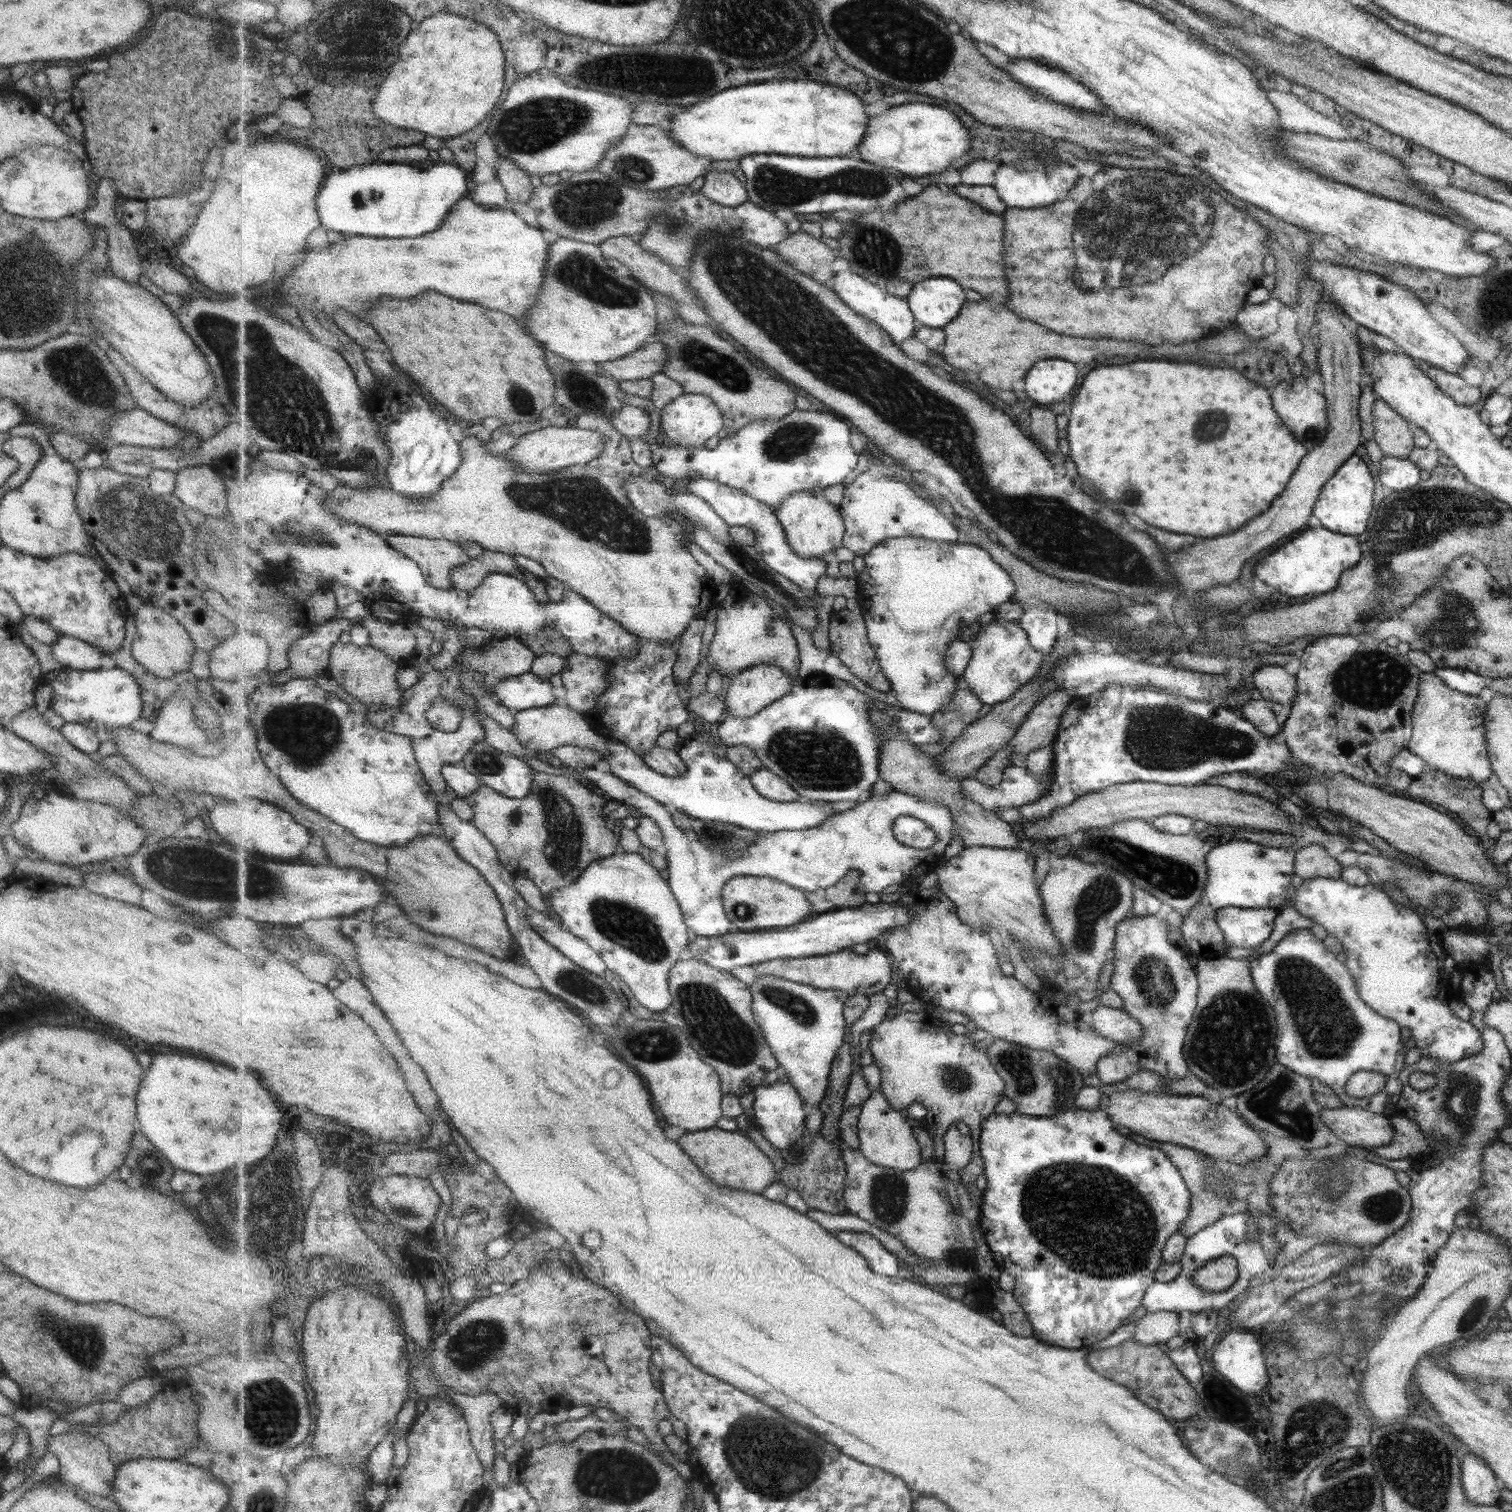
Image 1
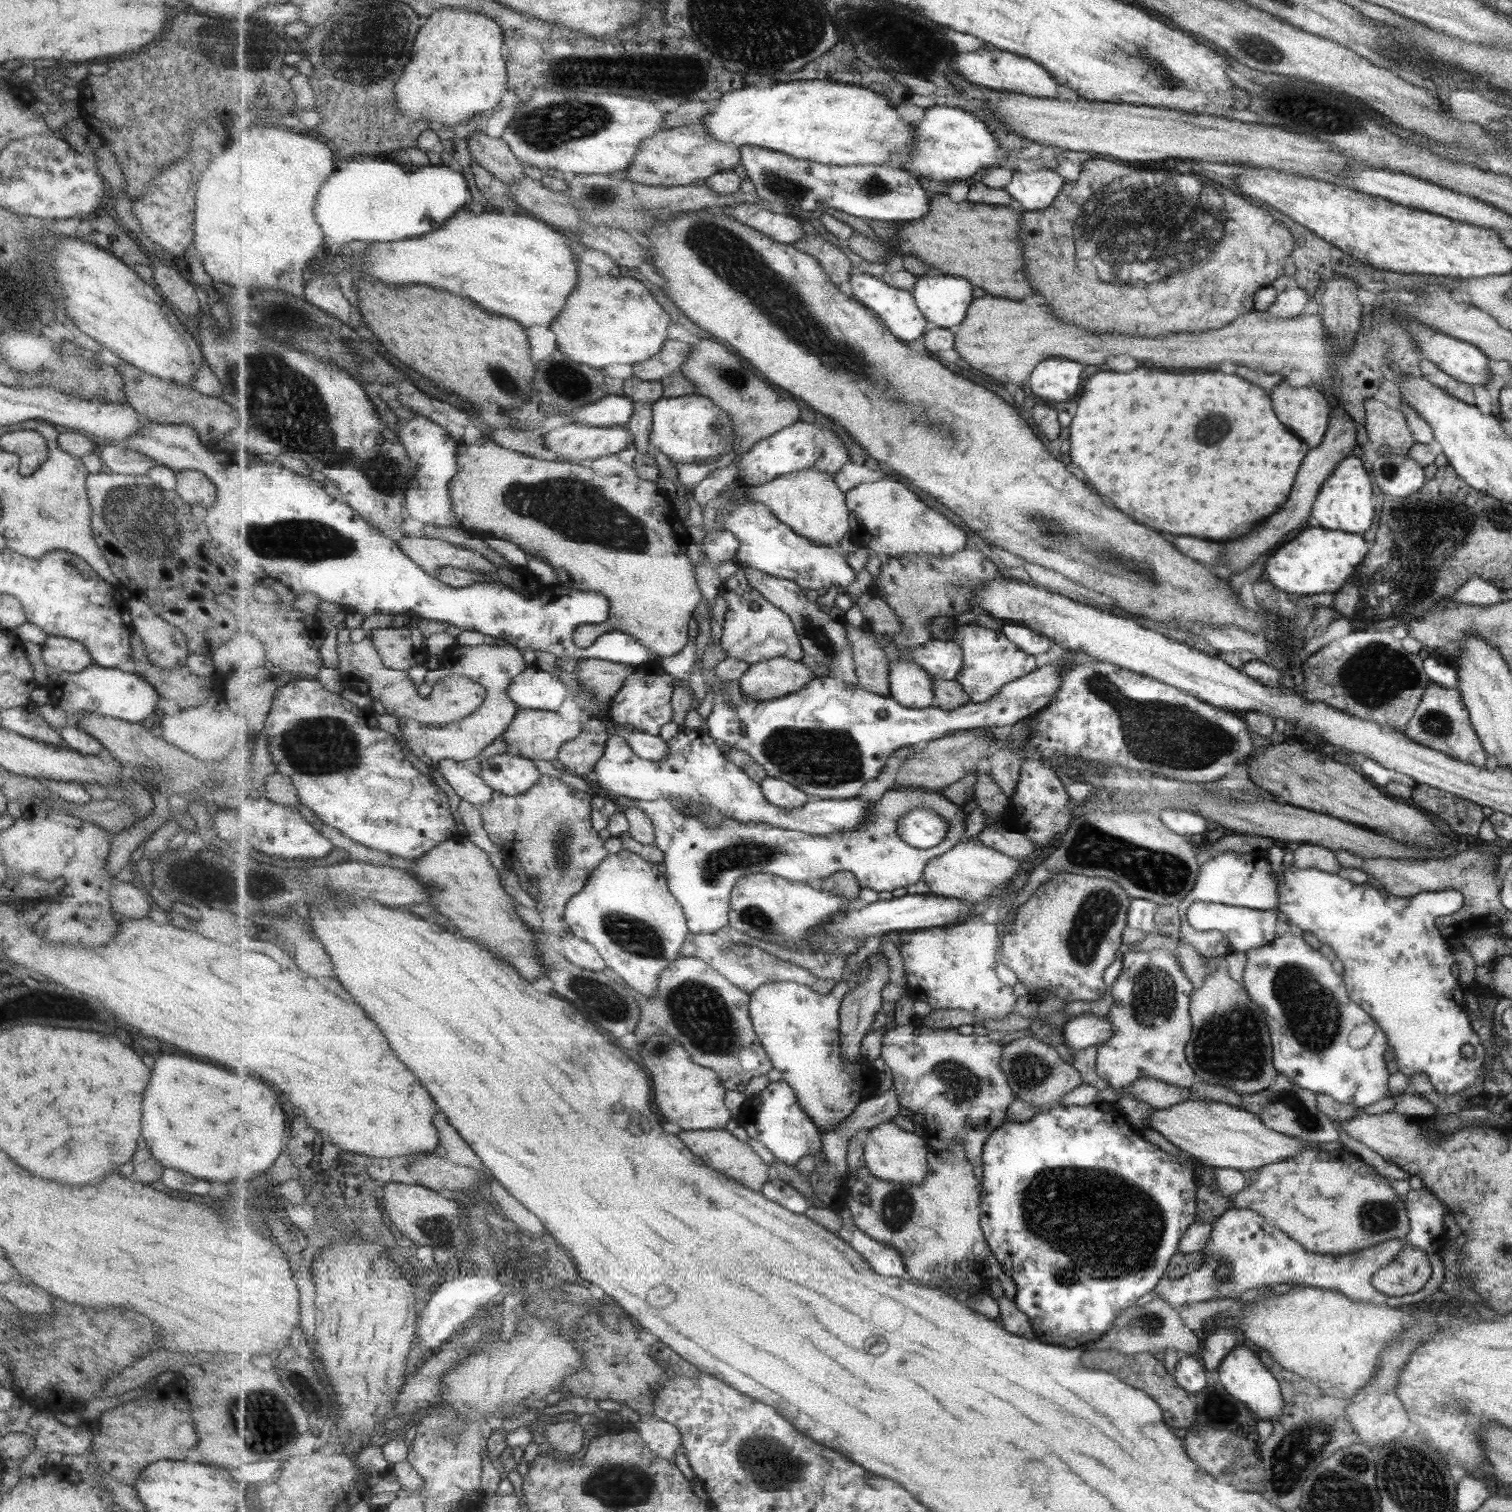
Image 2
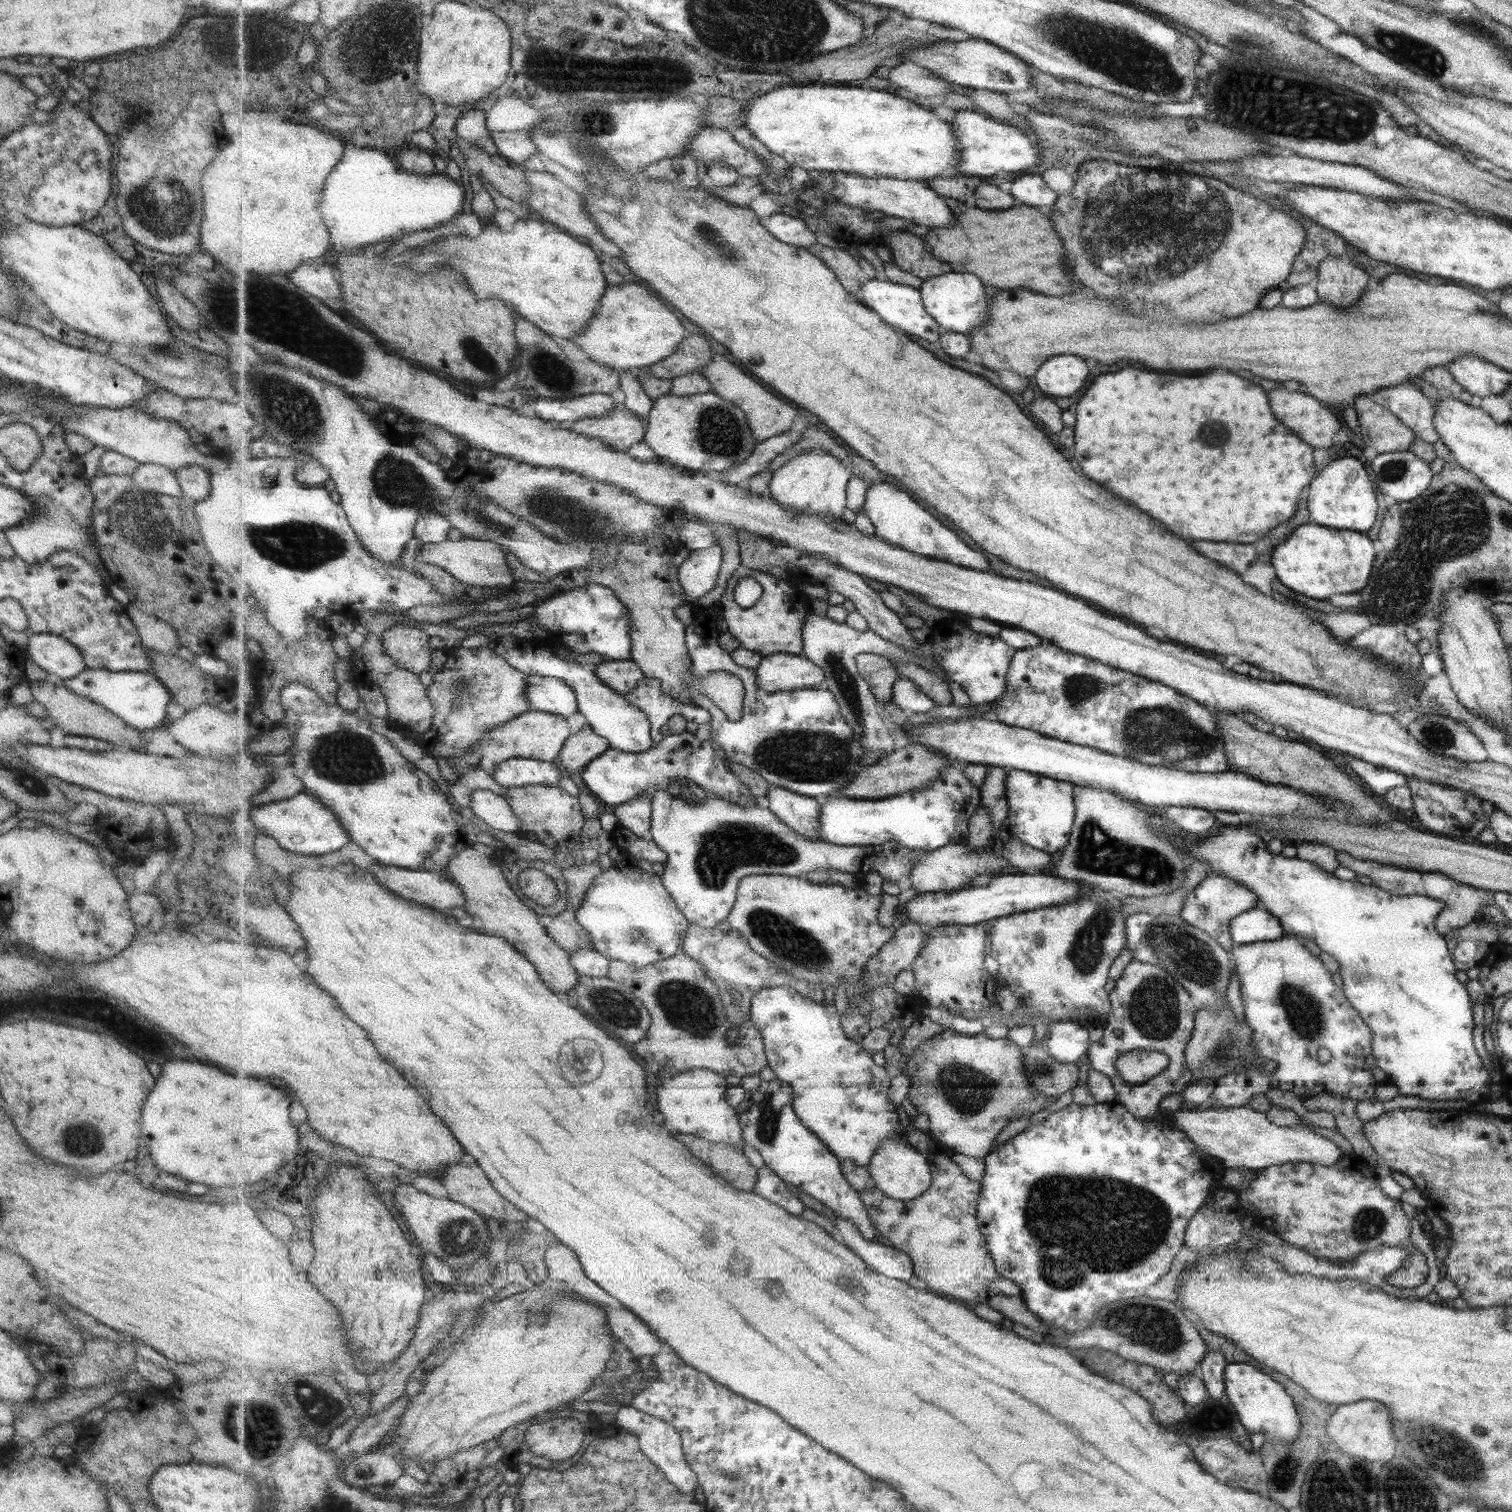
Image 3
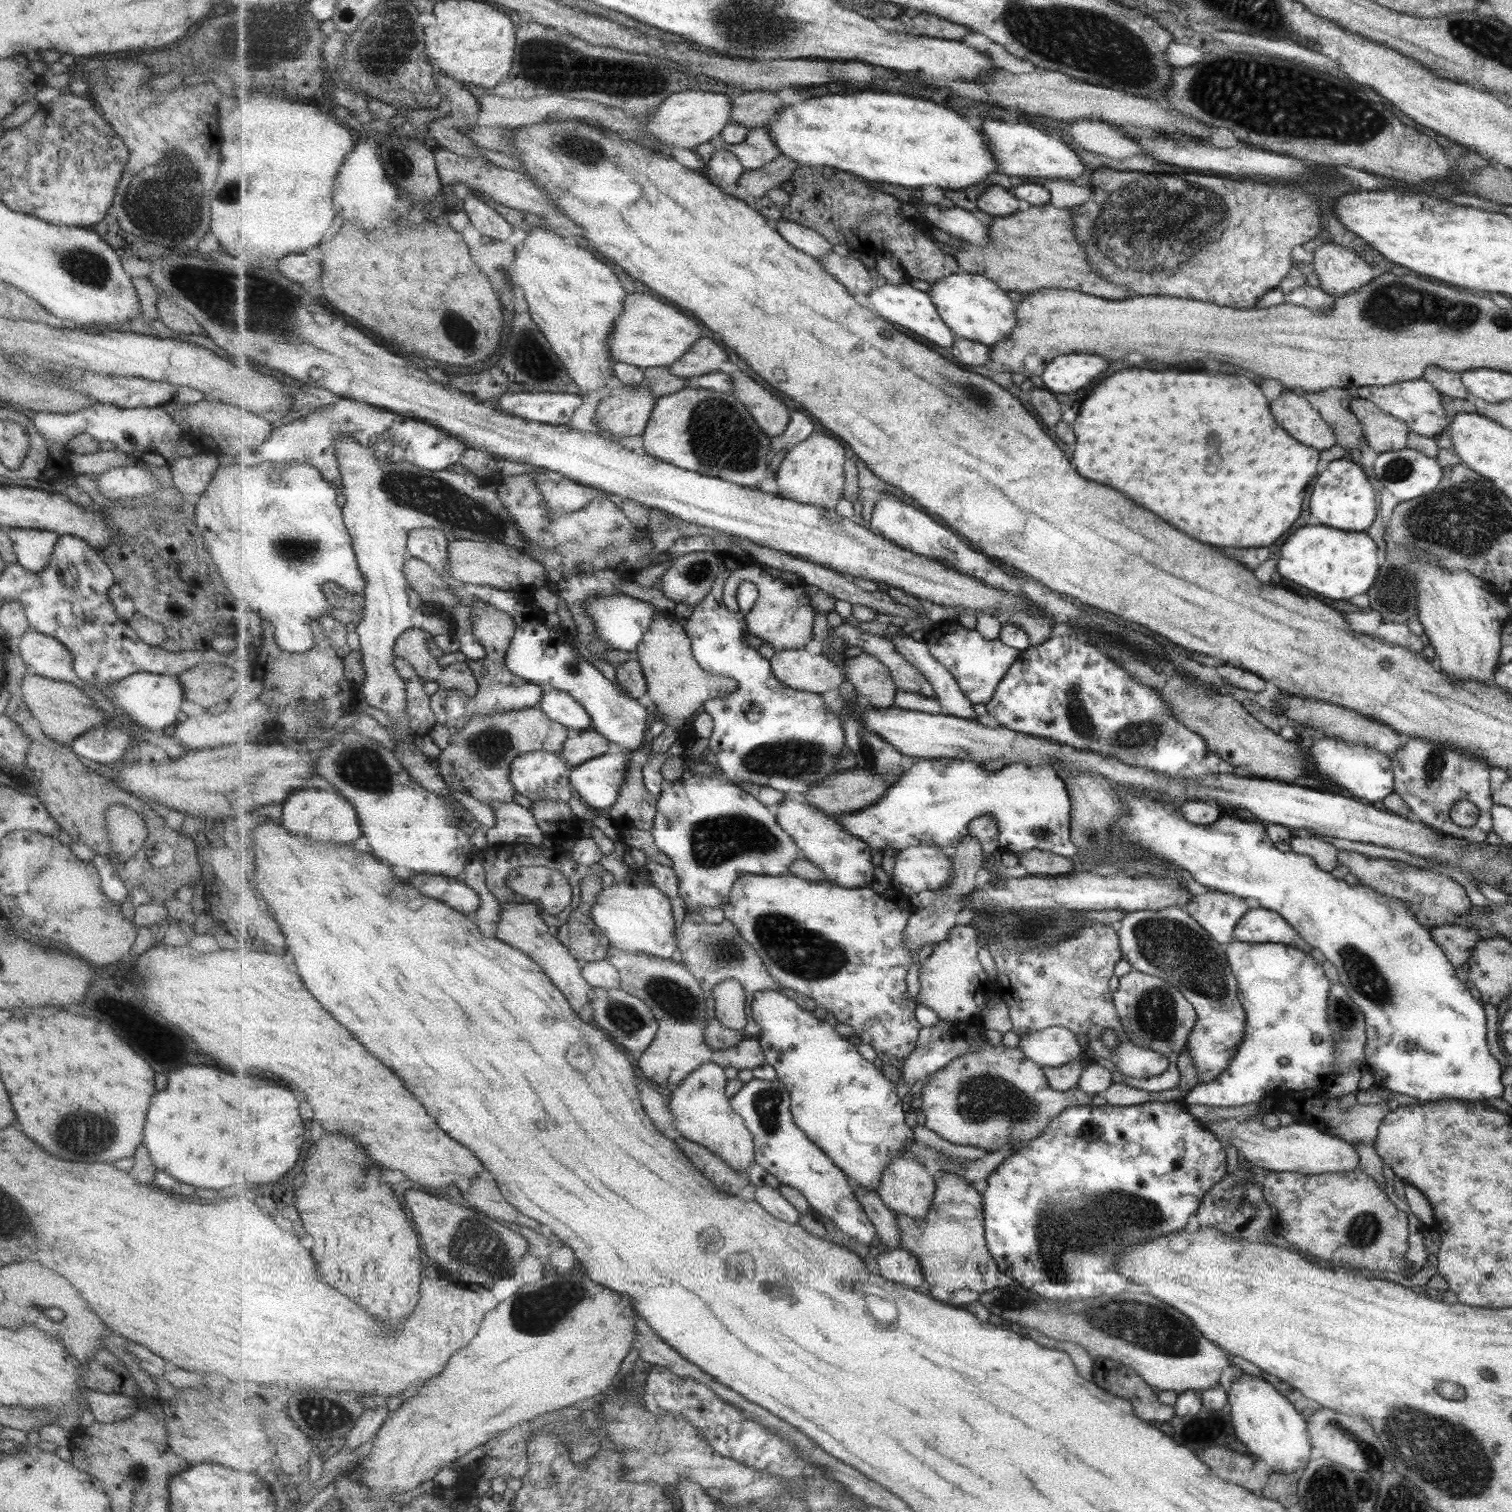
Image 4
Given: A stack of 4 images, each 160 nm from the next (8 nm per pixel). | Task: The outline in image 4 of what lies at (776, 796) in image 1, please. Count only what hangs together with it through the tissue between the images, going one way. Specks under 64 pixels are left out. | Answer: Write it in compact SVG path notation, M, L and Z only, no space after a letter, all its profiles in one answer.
M784 798L778 805L777 820L799 845L800 856L813 862L827 874L827 881L845 888L871 888L877 893L895 889L893 880L880 867L875 867L871 858L871 847L860 838L849 834L836 821L811 803L796 802Z

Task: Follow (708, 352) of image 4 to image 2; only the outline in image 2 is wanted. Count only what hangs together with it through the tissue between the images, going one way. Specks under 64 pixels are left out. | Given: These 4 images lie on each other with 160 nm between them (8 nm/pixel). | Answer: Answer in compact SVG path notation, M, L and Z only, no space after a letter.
M667 339L663 348L655 356L632 366L633 374L643 381L661 381L679 372L691 351L691 344Z

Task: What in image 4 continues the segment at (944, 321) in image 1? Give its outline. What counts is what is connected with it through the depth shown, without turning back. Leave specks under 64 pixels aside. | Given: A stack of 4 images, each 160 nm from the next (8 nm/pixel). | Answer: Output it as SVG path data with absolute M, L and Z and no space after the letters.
M953 273L932 283L928 293L943 320L956 332L958 338L982 342L989 347L1001 346L1001 342L1007 340L1017 326L1015 301L1007 296L1006 290L999 288L996 282L985 275Z

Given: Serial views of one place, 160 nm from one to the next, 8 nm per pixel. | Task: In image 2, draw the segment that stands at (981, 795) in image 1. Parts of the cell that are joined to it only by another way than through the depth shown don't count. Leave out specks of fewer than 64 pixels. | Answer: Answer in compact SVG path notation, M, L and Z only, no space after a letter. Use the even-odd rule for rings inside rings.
M913 788L887 790L873 803L860 827L821 836L775 828L766 822L743 824L728 816L719 828L713 829L705 825L703 816L685 816L667 798L653 801L623 798L620 802L624 808L644 810L653 821L656 845L665 854L669 890L683 905L690 932L703 935L713 935L730 926L730 900L741 877L768 873L795 883L818 885L825 878L849 871L858 878L861 887L891 893L921 881L929 862L953 850L967 830L964 804L959 806L940 792ZM920 806L930 806L950 824L945 840L935 848L915 848L897 835L897 820Z

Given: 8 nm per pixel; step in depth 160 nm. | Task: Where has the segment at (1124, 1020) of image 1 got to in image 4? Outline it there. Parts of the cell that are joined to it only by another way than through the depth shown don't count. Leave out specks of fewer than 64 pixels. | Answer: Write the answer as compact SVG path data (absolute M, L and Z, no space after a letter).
M1060 1026L1023 1035L1019 1046L1033 1062L1051 1068L1060 1067L1083 1055L1083 1048L1074 1032Z

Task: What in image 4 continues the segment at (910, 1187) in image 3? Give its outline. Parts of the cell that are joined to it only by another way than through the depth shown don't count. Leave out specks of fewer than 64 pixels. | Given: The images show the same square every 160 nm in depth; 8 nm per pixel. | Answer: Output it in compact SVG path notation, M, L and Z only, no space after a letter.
M901 1157L892 1160L888 1167L885 1167L878 1193L895 1214L907 1213L909 1217L921 1220L927 1216L932 1207L936 1195L936 1180L925 1164L917 1159Z

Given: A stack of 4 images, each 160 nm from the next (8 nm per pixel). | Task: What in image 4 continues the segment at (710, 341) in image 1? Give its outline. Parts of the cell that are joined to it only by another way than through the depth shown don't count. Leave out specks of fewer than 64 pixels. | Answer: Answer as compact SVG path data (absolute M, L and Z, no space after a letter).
M729 372L733 378L731 394L745 404L765 435L775 438L781 436L791 423L791 410L769 390L757 384L743 372Z

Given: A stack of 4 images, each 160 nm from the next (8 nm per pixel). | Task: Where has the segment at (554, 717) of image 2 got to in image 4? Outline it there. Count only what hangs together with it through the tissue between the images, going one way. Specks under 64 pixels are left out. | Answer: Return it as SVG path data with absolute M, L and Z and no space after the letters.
M538 707L495 714L479 714L474 716L463 728L453 730L449 738L449 745L439 754L437 767L440 775L451 786L462 793L478 798L480 801L513 802L516 792L510 779L511 763L526 752L547 751L560 754L565 741L569 738L567 727L559 721L551 720L543 709Z

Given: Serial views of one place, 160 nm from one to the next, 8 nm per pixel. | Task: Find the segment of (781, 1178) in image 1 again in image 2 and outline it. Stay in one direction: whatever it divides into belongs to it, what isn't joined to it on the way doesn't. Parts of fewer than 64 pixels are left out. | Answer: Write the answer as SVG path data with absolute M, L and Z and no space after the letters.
M894 1088L881 1095L872 1096L870 1099L860 1102L856 1109L835 1130L824 1133L822 1148L824 1150L824 1159L817 1162L815 1169L810 1174L810 1181L814 1190L814 1193L809 1198L812 1206L838 1213L847 1207L847 1186L850 1172L848 1150L850 1143L860 1133L865 1133L874 1126L891 1121L894 1116L897 1116L899 1108L901 1108L898 1096L899 1093Z

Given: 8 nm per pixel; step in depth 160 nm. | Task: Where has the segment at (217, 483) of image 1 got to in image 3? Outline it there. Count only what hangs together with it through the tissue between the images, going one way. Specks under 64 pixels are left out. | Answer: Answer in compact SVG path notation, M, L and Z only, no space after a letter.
M189 465L173 471L183 496L191 503L205 500L209 496L210 478L204 468Z

